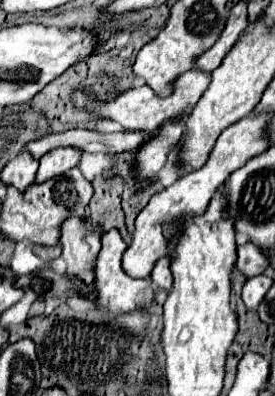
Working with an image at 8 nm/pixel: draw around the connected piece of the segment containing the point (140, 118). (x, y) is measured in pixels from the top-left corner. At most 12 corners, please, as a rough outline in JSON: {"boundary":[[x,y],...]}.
{"boundary":[[191,69],[171,97],[135,87],[99,103],[75,91],[75,105],[117,121],[153,133],[187,119],[211,75]]}

